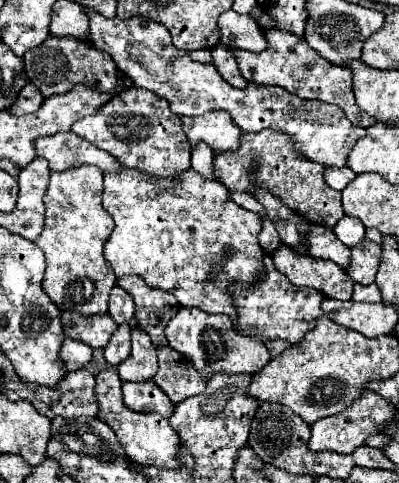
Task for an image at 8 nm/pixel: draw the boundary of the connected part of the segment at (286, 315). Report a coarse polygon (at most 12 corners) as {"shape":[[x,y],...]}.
{"shape":[[264,251],[256,284],[234,282],[236,332],[296,346],[322,316]]}

